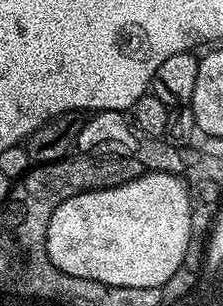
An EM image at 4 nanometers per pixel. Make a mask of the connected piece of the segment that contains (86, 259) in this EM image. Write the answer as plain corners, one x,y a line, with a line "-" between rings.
151,169
116,187
83,191
80,195
61,201
47,226
46,262
52,263
61,273
101,281
105,285
160,288
166,285
185,259
193,204
190,191
180,184
177,175
170,170
161,170

